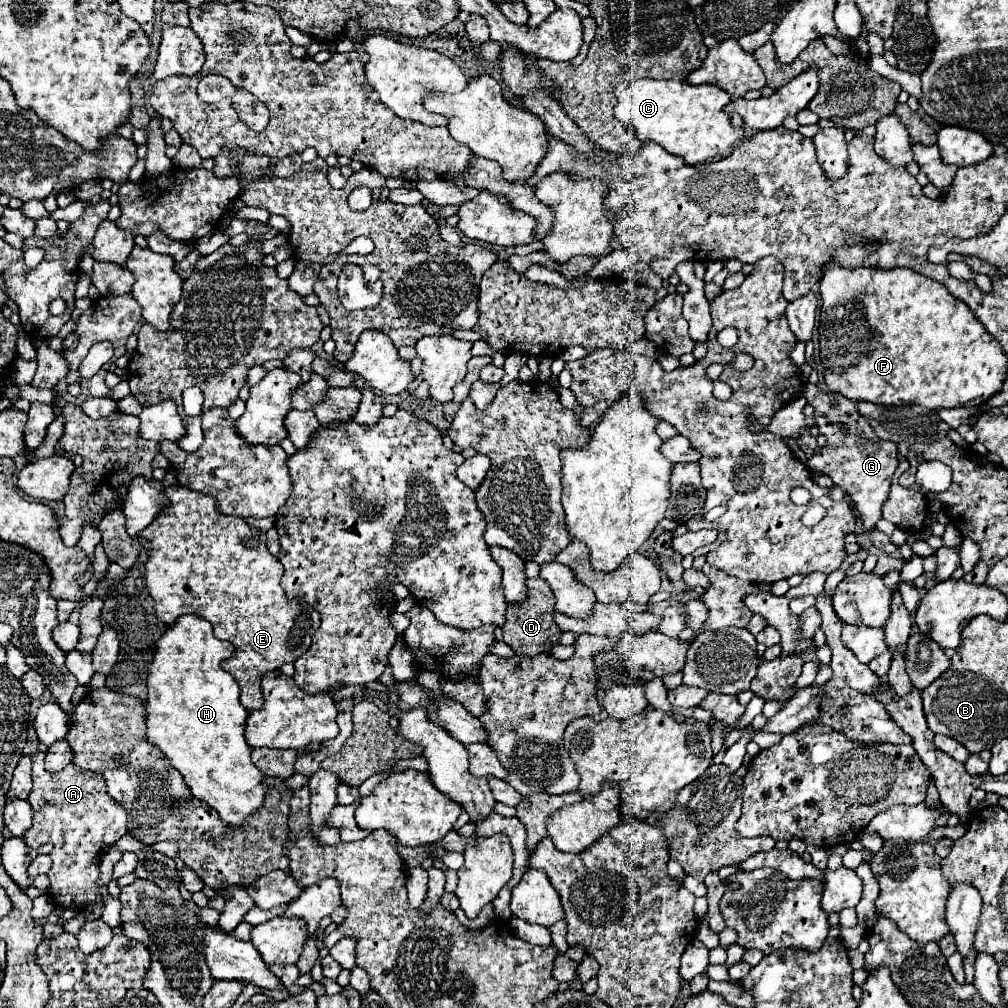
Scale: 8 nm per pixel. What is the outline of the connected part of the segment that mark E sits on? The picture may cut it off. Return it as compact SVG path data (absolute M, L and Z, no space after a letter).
M182 485L166 487L165 494L170 499L160 515L140 533L140 537L152 543L152 553L146 563L146 587L154 599L156 617L172 625L178 617L192 613L206 619L214 627L218 639L226 639L234 645L234 655L222 663L222 667L232 673L240 685L240 701L252 711L262 707L260 681L264 673L280 669L286 661L296 661L312 643L312 637L320 625L320 613L304 603L302 599L288 599L280 587L282 563L268 551L266 533L250 527L242 517L228 517L214 509L210 495L192 491Z

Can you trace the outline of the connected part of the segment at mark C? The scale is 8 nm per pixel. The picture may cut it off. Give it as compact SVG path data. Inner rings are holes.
M636 79L620 83L614 89L614 95L618 99L616 117L624 125L632 123L640 141L658 143L668 153L682 157L686 165L716 161L728 155L734 145L744 139L744 131L732 126L730 115L724 113L724 105L728 105L732 97L716 85Z

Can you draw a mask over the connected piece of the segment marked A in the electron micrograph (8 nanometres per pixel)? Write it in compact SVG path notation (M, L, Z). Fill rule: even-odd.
M40 751L32 755L32 779L34 787L28 801L34 809L34 825L24 835L24 841L34 849L52 841L54 865L48 871L50 897L58 907L80 913L86 909L86 903L102 897L96 883L100 857L104 847L126 835L126 811L106 793L102 775L80 769L74 763L58 773L48 773L44 769L44 753Z

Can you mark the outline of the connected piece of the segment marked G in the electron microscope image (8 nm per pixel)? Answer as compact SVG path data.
M812 383L804 385L804 397L814 407L816 425L826 437L826 447L822 447L816 457L812 455L808 459L808 469L828 475L834 485L850 495L862 519L864 531L876 529L876 523L882 517L882 505L888 499L890 479L898 467L898 445L876 437L870 423L856 423L856 405L850 399L844 399L842 395L830 391L822 391L818 385Z

